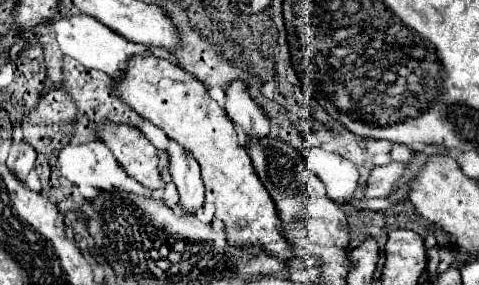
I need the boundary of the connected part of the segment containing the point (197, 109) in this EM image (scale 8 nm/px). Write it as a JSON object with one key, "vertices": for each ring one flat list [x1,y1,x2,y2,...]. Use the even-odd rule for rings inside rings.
{"vertices":[[133,57,123,81,115,83,113,91,199,161,205,199,215,205,215,217,223,221,231,247,263,247,283,239,277,231,273,199,255,175,247,151,239,145,233,123,199,79,165,59]]}

